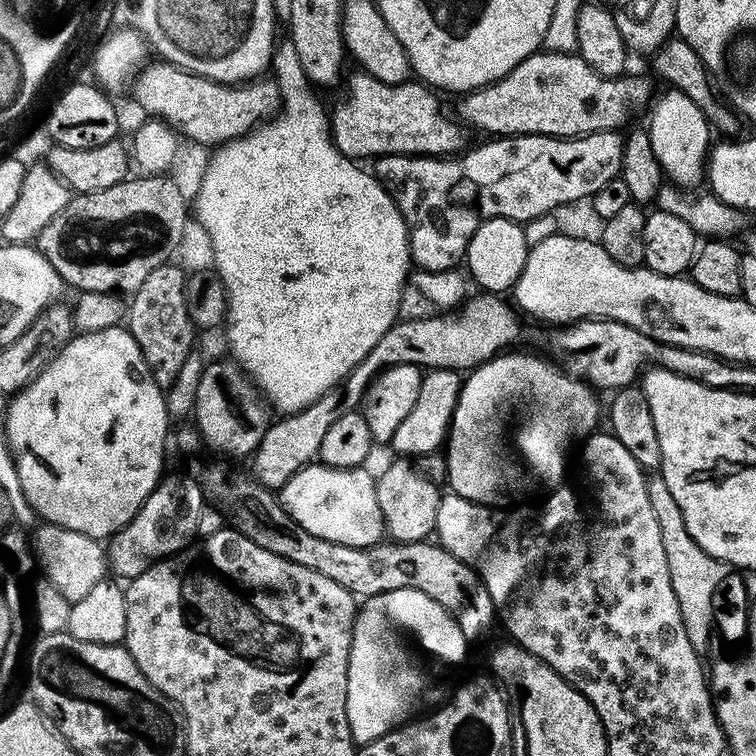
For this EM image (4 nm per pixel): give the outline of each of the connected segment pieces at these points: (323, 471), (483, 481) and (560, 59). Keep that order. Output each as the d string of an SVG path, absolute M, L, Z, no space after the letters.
M313 462L307 468L303 468L290 478L290 482L286 482L286 486L279 489L278 495L281 504L288 513L294 518L294 522L298 522L298 526L302 526L302 530L310 530L310 534L318 534L318 538L326 538L326 542L342 542L342 546L358 546L359 548L369 548L372 544L381 543L385 539L384 519L382 518L382 510L378 504L378 494L376 493L376 476L367 472L367 467L359 468L332 468L329 464L321 464Z
M516 351L487 360L481 368L473 368L467 373L446 441L448 484L452 487L449 489L476 504L499 505L503 492L516 496L551 476L562 475L564 459L572 443L587 437L597 427L596 419L602 416L602 404L600 408L596 401L597 393L583 379L562 370L561 365L551 359L543 360L540 356L527 356Z
M541 50L527 56L508 76L495 80L485 88L477 88L459 97L459 119L472 128L481 128L493 137L502 136L558 136L571 138L588 136L591 132L611 132L619 129L631 118L632 112L640 112L649 107L654 100L653 81L647 75L631 76L625 74L619 78L609 78L598 74L578 54L571 52L549 52Z

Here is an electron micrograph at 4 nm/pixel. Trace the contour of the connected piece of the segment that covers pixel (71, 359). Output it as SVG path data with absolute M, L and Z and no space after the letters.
M117 326L110 330L81 332L73 335L72 341L21 392L15 393L9 399L12 401L9 402L8 413L4 416L2 435L8 439L8 448L12 452L18 470L18 482L30 506L36 511L37 517L43 518L47 523L62 526L66 530L78 530L78 534L97 538L110 538L122 526L126 526L130 518L138 514L142 502L146 502L146 498L162 479L160 471L164 468L164 443L167 440L169 443L170 440L170 428L168 432L170 417L164 398L165 393L153 378L146 358L142 358L142 350L138 350L138 342L134 342L127 327Z

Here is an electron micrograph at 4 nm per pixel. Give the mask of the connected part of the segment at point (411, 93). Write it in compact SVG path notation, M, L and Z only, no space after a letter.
M356 70L348 80L344 97L330 112L330 131L336 148L353 162L363 161L363 156L448 158L459 153L465 147L461 125L452 121L431 95L435 96L423 83L387 84L378 82L369 72Z

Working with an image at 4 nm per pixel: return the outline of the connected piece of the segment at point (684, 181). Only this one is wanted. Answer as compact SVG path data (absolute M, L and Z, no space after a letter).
M675 90L667 91L661 96L659 93L650 108L652 117L649 118L648 124L646 123L650 146L654 146L654 154L658 158L660 168L671 183L680 188L696 190L699 189L699 184L703 185L706 180L706 161L710 151L710 139L708 140L710 125L707 118L702 114L702 110L698 106L694 106L694 102L690 102L690 98L686 98L686 94Z

